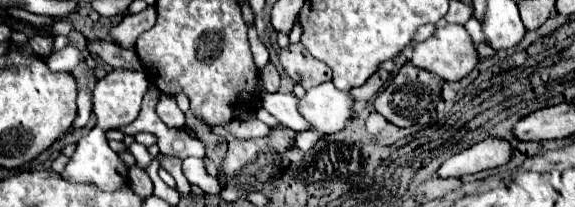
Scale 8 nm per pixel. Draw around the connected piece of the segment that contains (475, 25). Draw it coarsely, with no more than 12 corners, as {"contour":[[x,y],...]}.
{"contour":[[475,17],[464,26],[475,45],[487,43]]}

